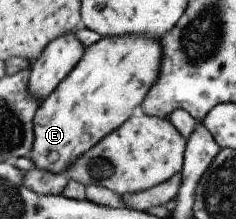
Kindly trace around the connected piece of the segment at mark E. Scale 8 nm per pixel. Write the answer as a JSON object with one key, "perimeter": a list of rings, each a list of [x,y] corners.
{"perimeter":[[[125,34],[117,37],[103,36],[99,41],[92,43],[89,47],[84,49],[83,55],[79,61],[73,66],[73,69],[58,83],[58,86],[46,97],[43,98],[41,103],[37,106],[32,119],[32,146],[31,161],[34,163],[33,168],[49,170],[54,174],[65,173],[66,167],[76,159],[77,156],[84,154],[90,147],[93,147],[100,139],[103,139],[110,131],[117,129],[131,114],[139,109],[139,105],[149,88],[157,81],[162,60],[162,45],[160,39],[157,41],[155,38],[145,34]]]}

